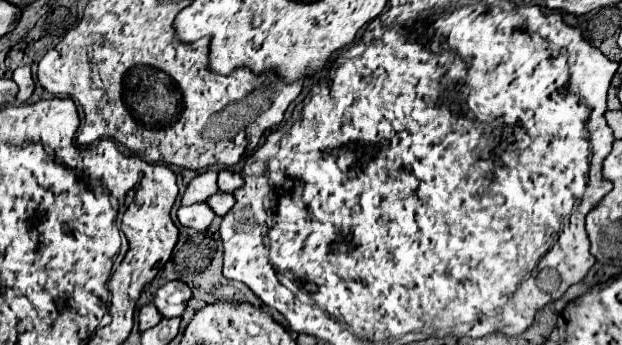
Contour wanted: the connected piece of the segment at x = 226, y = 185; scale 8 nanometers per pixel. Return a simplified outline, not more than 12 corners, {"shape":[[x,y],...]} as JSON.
{"shape":[[219,172],[219,190],[233,192],[243,184],[241,174]]}

